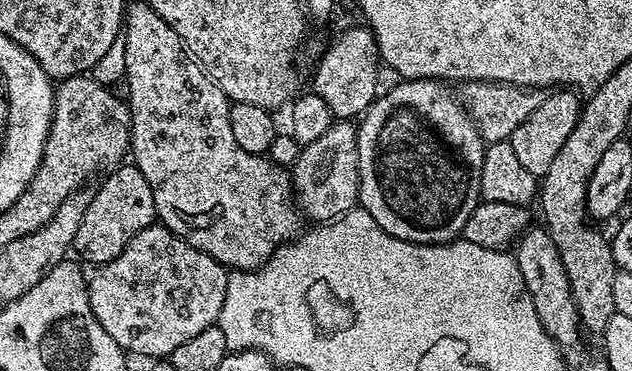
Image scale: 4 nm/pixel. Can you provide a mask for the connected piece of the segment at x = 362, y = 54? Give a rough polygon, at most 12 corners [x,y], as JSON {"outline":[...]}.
{"outline":[[369,26],[340,31],[314,70],[313,93],[338,120],[380,93]]}

